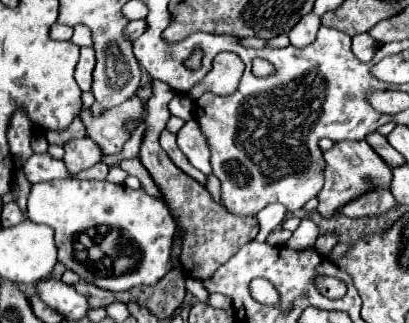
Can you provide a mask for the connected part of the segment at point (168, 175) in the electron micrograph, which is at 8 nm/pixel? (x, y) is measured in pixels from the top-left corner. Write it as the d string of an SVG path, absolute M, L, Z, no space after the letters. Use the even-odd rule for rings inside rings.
M155 82L153 84L153 98L147 102L147 116L145 116L145 124L147 124L147 134L139 152L139 160L143 162L143 166L147 168L147 172L151 174L153 182L157 184L165 206L169 208L173 220L179 226L179 234L181 234L181 254L179 254L179 262L185 270L185 274L189 278L197 278L197 280L205 280L209 278L221 264L225 264L233 254L237 254L237 250L251 242L257 236L257 220L251 218L239 218L229 214L221 204L217 204L209 192L205 190L205 186L201 186L197 180L193 180L191 176L187 176L183 170L179 170L171 158L167 156L167 152L161 148L159 144L159 134L165 128L167 120L169 120L169 100L175 96L175 92L163 84L163 82Z

